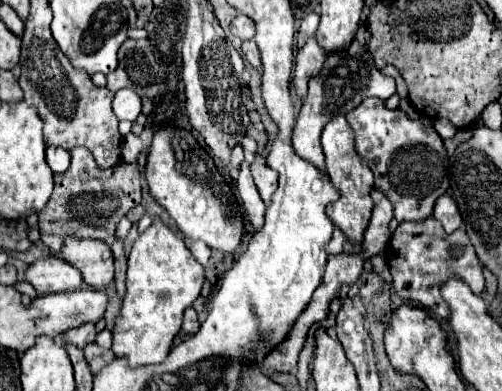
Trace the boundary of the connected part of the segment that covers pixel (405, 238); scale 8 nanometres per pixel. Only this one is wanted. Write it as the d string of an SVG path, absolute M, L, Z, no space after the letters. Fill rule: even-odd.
M427 217L425 221L419 221L419 223L401 223L391 235L391 241L387 247L387 263L391 267L393 287L397 295L403 301L411 301L427 309L427 313L439 319L449 319L449 307L441 297L441 285L447 279L451 277L463 279L475 295L481 295L485 289L481 263L475 255L475 249L467 233L463 229L457 229L455 233L447 235L435 217Z

